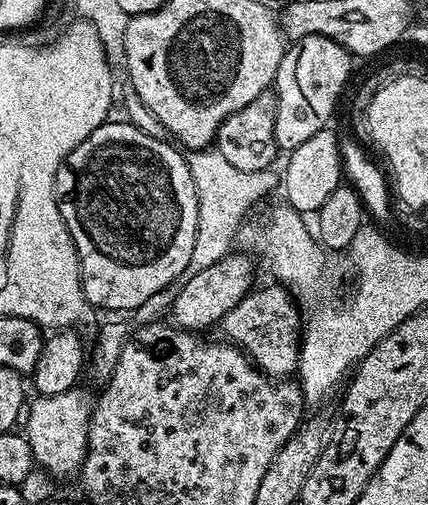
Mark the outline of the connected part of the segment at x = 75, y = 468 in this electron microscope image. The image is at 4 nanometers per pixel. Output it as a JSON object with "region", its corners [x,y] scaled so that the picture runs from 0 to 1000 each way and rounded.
{"region":[[[171,770],[154,778],[77,788],[77,798],[72,792],[61,814],[61,867],[77,911],[91,917],[100,935],[110,935],[131,952],[154,947],[157,941],[175,943],[196,919],[196,895],[206,889],[210,806],[187,792],[182,776],[185,772]]]}

